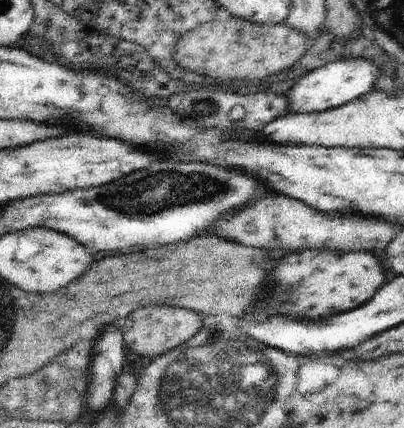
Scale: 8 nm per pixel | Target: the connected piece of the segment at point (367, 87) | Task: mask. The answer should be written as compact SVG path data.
M366 58L348 59L347 61L334 61L323 67L318 67L310 74L303 76L286 94L288 112L296 114L319 113L333 109L348 101L360 98L366 92L375 89L376 80L380 78L382 70L376 66L376 62Z

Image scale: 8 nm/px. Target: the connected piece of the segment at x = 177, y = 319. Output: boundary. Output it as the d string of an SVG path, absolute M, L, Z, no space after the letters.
M156 305L144 307L134 311L121 322L123 341L128 350L132 350L138 356L148 357L154 360L177 346L189 341L203 327L201 313L192 309Z

